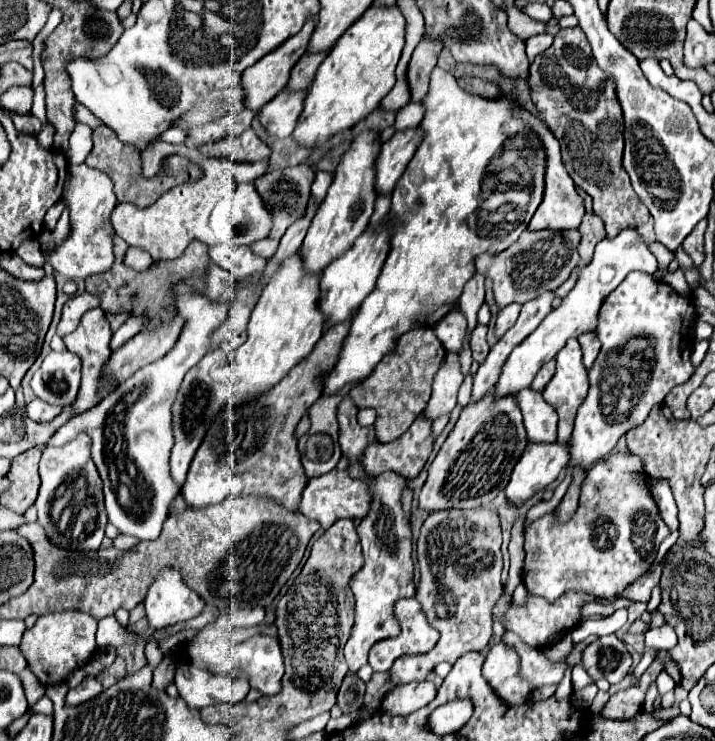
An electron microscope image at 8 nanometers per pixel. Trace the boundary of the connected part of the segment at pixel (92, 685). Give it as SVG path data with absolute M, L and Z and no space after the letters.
M87 677L81 685L77 685L77 687L73 687L73 689L67 691L67 695L65 695L65 705L67 705L67 707L81 705L81 703L97 697L99 693L101 693L101 683L99 683L97 679L93 679L93 677Z

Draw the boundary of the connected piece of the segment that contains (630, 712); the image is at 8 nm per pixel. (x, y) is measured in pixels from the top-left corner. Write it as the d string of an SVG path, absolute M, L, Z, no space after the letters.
M651 663L637 685L611 695L605 709L601 711L601 717L605 717L605 719L629 719L629 717L635 717L643 709L645 693L655 683L655 677L659 675L661 669L663 669L661 663Z

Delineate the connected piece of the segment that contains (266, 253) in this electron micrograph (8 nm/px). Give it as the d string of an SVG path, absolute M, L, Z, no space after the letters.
M267 237L267 239L259 239L259 241L251 243L251 249L253 249L257 255L269 259L269 257L275 253L275 249L277 249L277 241L273 241L273 239L269 239L269 237Z

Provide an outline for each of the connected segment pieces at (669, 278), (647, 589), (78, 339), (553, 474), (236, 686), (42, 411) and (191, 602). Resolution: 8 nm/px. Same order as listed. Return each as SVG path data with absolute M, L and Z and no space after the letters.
M677 269L673 275L671 273L663 273L663 277L661 277L661 281L663 283L669 283L677 293L681 293L681 295L687 295L687 291L691 291L691 287L689 287L689 283L687 283L687 279L685 279L685 275L683 275L683 271L681 269Z
M657 565L649 577L639 577L637 581L633 581L633 585L629 585L629 589L625 589L625 593L621 593L621 597L647 603L653 587L659 583L659 577L661 577L661 565Z
M91 309L87 311L83 317L81 317L81 323L79 327L65 335L63 337L65 345L69 351L77 353L81 357L81 384L77 395L77 401L75 401L75 413L83 413L85 409L91 409L93 405L97 405L97 401L101 399L97 395L97 387L101 383L101 369L105 365L105 361L109 359L111 355L111 349L109 349L109 341L111 341L111 329L109 329L109 321L105 319L103 315L103 309Z
M561 443L527 445L521 461L517 461L511 481L505 487L505 503L509 507L523 505L537 491L553 483L569 461L569 447Z
M187 663L177 667L175 685L189 709L213 705L213 699L219 703L239 703L249 691L249 683L243 673L213 675Z
M33 399L31 403L25 405L27 417L33 419L33 421L41 421L41 423L51 421L59 411L61 411L61 409L57 409L57 405L49 405L49 403L41 401L41 399Z
M165 568L153 579L145 595L145 613L153 629L189 621L201 613L205 603L183 581L177 568Z

